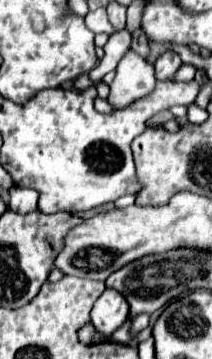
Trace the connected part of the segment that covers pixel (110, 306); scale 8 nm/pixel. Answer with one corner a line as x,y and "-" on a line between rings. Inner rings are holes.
105,290
91,310
91,322
97,332
109,340
117,328
123,326
129,314
129,304
117,290

